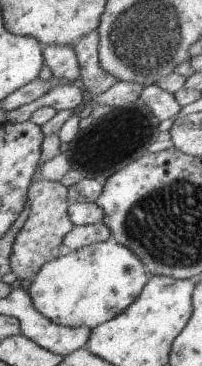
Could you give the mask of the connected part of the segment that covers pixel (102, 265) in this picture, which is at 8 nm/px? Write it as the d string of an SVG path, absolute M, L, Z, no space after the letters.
M110 240L91 244L71 253L63 251L54 260L44 263L34 275L34 280L28 288L28 294L34 308L54 324L70 328L88 327L93 329L100 323L114 318L127 306L130 306L148 278L148 272L141 260L125 246Z

